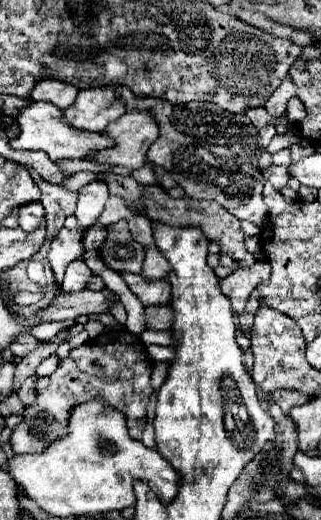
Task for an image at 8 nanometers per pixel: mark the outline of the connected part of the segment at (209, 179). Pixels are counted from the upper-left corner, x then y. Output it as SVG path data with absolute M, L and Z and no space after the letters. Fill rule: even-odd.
M114 84L112 88L116 96L124 100L126 112L150 112L158 122L160 136L150 146L148 160L156 166L164 166L178 186L186 190L186 196L216 200L240 220L250 220L256 226L266 224L268 212L262 200L264 176L256 164L264 148L260 146L256 126L250 124L244 114L228 112L214 102L170 104L162 98L136 96L122 84Z

